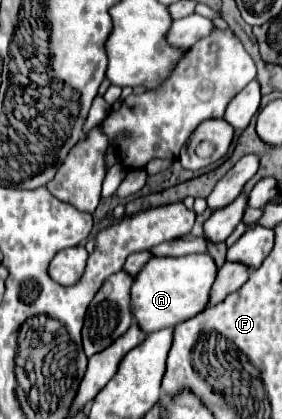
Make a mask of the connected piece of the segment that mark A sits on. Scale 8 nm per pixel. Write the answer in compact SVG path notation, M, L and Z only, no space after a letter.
M209 254L149 260L149 264L137 274L131 288L131 304L137 324L145 332L157 332L197 316L209 304L213 280L217 280L217 264Z

